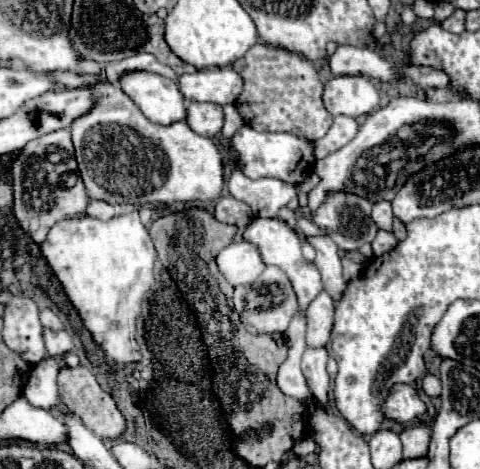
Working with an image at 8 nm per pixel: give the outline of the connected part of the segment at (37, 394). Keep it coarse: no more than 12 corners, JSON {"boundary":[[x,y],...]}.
{"boundary":[[57,358],[33,368],[23,396],[31,406],[59,404]]}

